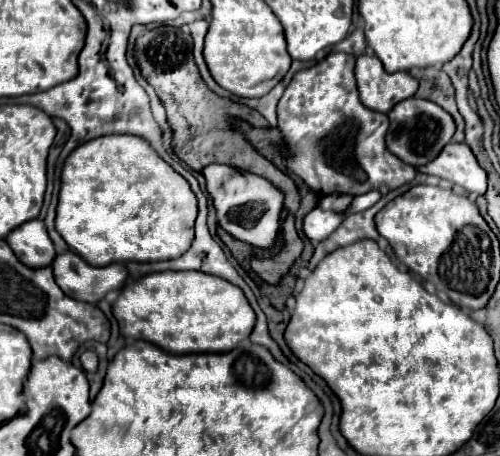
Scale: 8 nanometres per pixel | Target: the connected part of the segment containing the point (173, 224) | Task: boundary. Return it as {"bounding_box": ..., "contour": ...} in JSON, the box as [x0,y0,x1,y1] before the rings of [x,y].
{"bounding_box":[55,135,197,267],"contour":[[[105,135],[79,145],[61,171],[61,191],[55,227],[65,243],[83,255],[87,263],[105,267],[125,261],[165,261],[181,257],[193,241],[193,225],[197,219],[197,197],[189,183],[173,171],[155,149],[137,135]]]}

